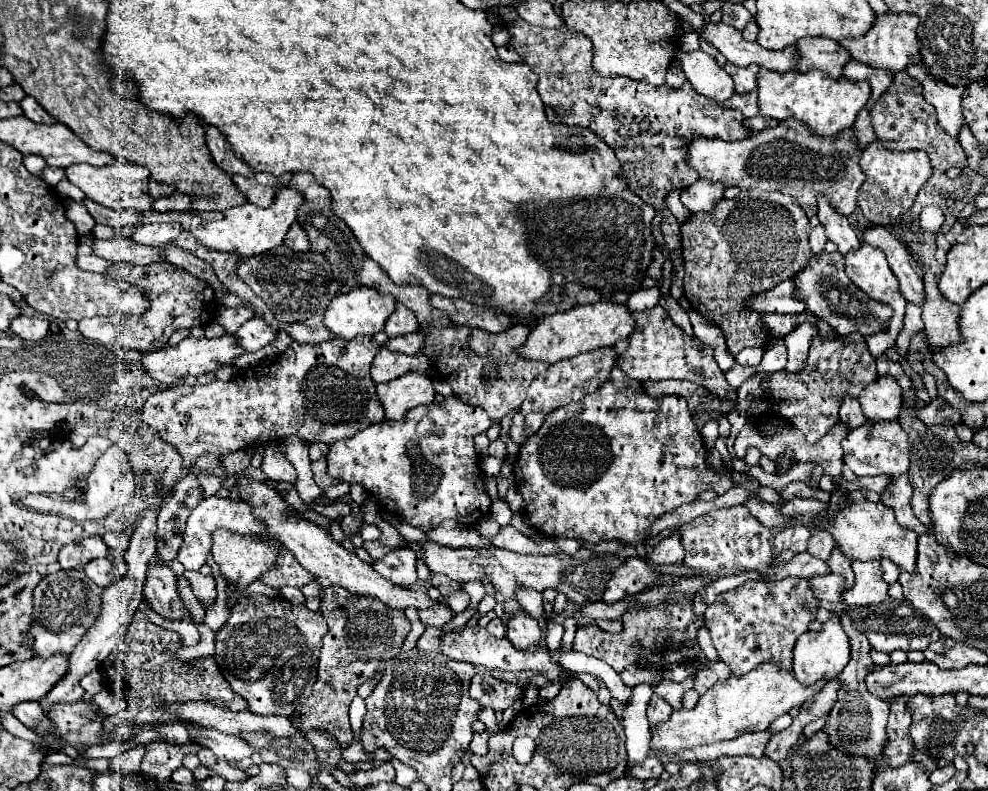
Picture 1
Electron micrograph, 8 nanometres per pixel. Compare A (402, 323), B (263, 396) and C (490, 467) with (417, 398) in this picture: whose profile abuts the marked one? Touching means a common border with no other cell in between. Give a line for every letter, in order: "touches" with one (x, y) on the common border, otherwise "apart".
A: apart
B: touches (379, 401)
C: apart

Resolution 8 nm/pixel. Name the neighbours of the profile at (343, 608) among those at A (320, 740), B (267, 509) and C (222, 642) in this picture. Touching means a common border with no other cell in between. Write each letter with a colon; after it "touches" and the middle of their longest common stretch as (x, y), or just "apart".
A: touches (324, 731)
B: touches (364, 595)
C: touches (317, 662)

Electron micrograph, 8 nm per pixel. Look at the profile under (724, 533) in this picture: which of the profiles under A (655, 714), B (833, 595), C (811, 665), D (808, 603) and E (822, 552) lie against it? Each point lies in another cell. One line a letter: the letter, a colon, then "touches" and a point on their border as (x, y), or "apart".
A: apart
B: touches (819, 575)
C: apart
D: touches (788, 576)
E: touches (816, 556)

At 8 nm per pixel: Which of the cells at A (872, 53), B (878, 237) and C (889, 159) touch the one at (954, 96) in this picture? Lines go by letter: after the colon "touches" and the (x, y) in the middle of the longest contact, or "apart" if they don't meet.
A: touches (912, 64)
B: apart
C: apart

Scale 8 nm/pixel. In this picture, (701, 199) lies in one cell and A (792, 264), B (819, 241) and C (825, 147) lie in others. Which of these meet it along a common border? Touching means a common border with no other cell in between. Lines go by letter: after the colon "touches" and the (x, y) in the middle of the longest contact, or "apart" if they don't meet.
A: touches (708, 212)
B: apart
C: touches (713, 182)

